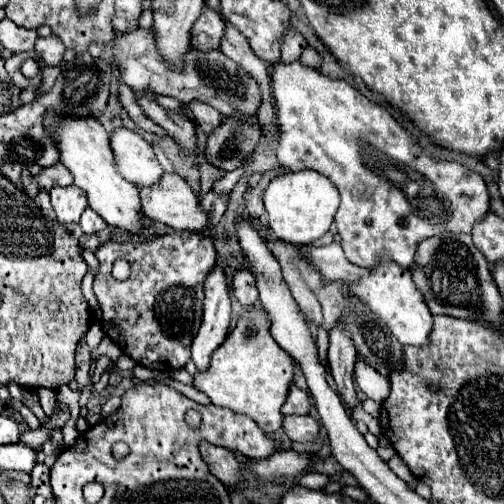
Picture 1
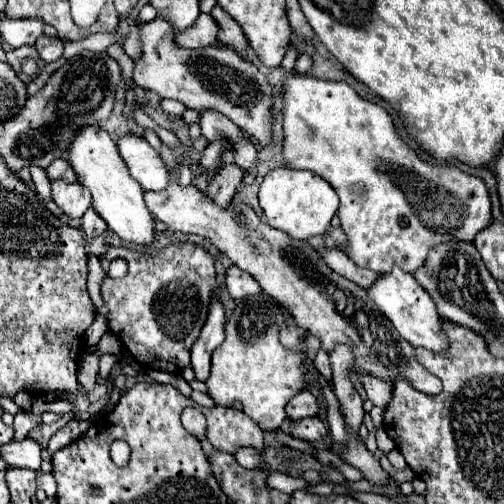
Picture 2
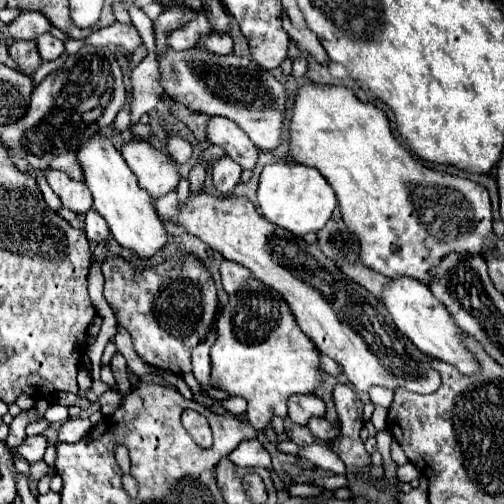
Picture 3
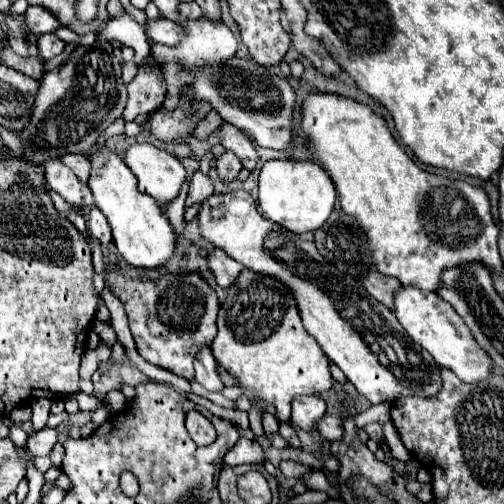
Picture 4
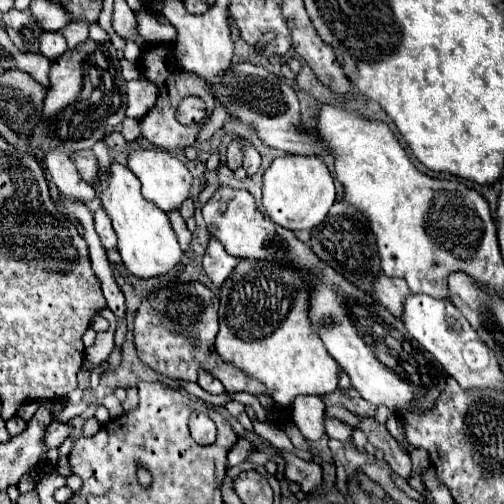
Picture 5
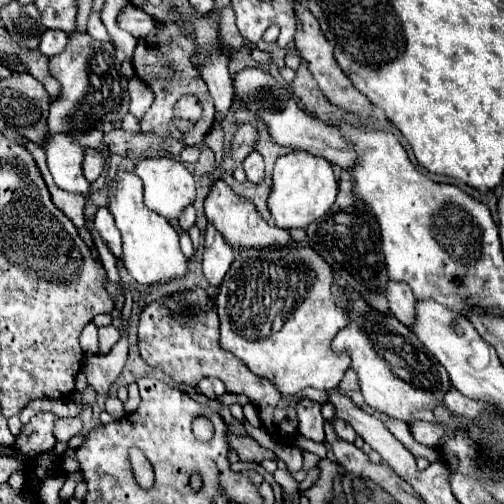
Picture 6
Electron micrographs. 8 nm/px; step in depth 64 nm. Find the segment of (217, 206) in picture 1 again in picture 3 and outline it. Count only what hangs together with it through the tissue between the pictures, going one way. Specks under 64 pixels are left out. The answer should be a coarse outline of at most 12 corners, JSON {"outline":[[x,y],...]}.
{"outline":[[224,156],[212,166],[214,186],[228,196],[242,168]]}

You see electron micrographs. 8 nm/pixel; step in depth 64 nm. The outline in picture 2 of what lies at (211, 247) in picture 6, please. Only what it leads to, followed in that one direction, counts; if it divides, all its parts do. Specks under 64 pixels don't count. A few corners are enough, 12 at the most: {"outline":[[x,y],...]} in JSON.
{"outline":[[238,266],[226,270],[226,290],[232,298],[260,292],[260,286]]}

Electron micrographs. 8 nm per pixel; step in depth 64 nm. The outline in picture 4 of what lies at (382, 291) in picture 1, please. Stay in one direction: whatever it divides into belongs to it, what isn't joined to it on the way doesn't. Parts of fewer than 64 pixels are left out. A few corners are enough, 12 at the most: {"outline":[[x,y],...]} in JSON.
{"outline":[[402,288],[394,314],[416,344],[466,384],[492,358],[438,294]]}

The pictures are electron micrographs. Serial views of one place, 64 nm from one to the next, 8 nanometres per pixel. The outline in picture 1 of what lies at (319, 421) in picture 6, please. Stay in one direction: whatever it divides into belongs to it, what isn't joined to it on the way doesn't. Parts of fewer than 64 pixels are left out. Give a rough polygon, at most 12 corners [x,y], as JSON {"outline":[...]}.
{"outline":[[290,388],[282,406],[284,416],[308,414],[308,392]]}

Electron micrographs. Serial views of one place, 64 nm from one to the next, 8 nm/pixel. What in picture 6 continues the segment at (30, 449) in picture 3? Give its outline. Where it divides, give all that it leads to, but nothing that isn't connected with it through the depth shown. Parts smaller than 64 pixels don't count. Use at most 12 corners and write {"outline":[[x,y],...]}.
{"outline":[[60,418],[56,422],[56,438],[70,440],[82,432],[82,420]]}

